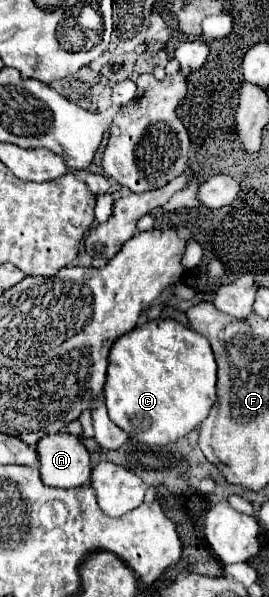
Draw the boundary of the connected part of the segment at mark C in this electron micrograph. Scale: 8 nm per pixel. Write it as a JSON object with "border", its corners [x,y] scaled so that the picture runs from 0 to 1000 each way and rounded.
{"border":[[[580,533],[506,546],[491,556],[446,563],[409,583],[387,667],[409,704],[483,734],[580,747],[684,734],[773,697],[781,680],[803,670],[803,606],[773,570],[639,533]]]}

